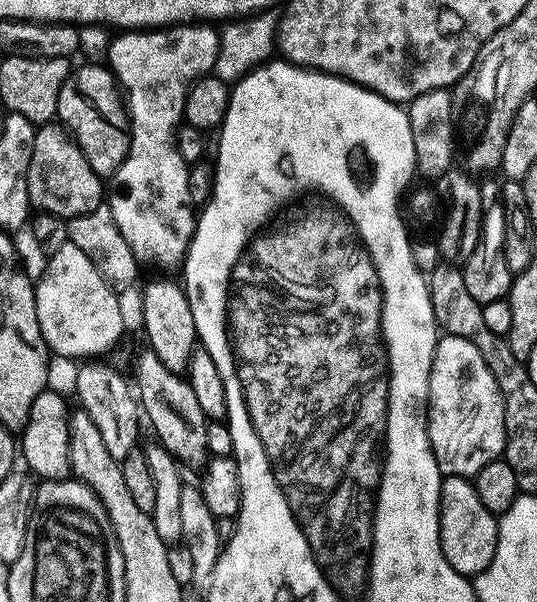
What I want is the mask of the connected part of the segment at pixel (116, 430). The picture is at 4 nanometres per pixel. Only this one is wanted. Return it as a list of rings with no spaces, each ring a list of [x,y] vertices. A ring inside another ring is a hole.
[[[84,361],[76,371],[76,395],[80,398],[79,406],[90,413],[90,421],[98,425],[98,433],[106,444],[110,457],[123,459],[137,450],[136,437],[142,427],[142,415],[138,410],[138,399],[133,388],[112,367],[100,363],[104,361]]]

